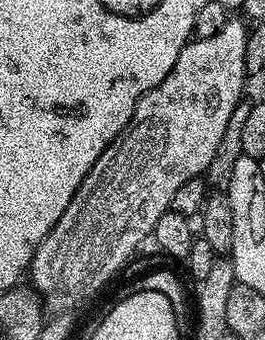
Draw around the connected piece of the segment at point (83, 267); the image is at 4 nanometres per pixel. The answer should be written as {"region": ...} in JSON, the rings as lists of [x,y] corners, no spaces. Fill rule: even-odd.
{"region":[[[231,19],[223,23],[222,29],[211,35],[211,39],[193,39],[186,43],[183,51],[179,51],[179,59],[175,59],[175,67],[139,99],[125,130],[105,148],[99,159],[95,159],[71,203],[61,210],[61,218],[43,243],[39,243],[27,277],[33,280],[32,288],[50,314],[68,313],[76,310],[76,305],[91,300],[128,263],[129,256],[152,238],[159,215],[170,212],[175,191],[179,191],[187,179],[204,174],[218,150],[232,111],[243,100],[241,92],[247,80],[243,54],[247,52],[249,29],[246,22],[241,21]]]}

